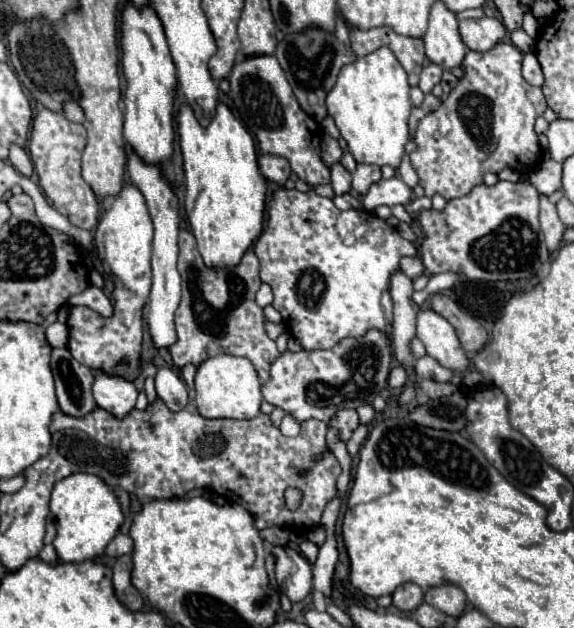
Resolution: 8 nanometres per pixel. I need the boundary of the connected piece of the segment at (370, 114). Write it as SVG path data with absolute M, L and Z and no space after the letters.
M379 48L369 56L357 58L353 64L347 64L337 78L337 84L327 94L329 116L335 118L335 124L341 136L347 140L349 152L359 164L375 164L397 168L405 144L409 142L409 82L403 66L389 48Z

